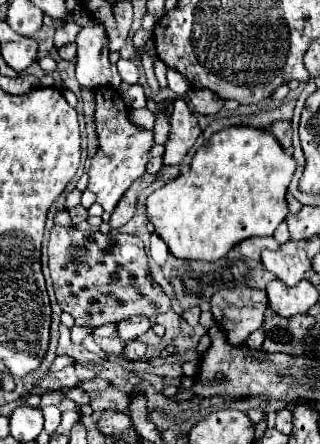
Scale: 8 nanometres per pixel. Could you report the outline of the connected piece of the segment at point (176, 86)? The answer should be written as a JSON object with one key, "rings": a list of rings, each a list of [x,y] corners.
{"rings":[[[169,70],[167,72],[167,80],[169,80],[169,88],[177,94],[177,96],[183,96],[187,90],[189,90],[189,82],[185,82],[181,78],[181,74],[177,74],[175,70]]]}

